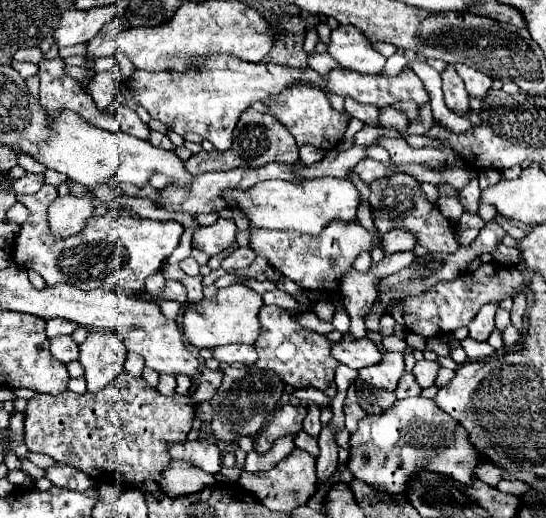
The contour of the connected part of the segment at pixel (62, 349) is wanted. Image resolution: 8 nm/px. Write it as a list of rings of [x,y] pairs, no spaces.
[[[59,336],[59,338],[49,338],[49,352],[55,360],[67,364],[77,360],[77,344],[71,340],[71,336]]]

